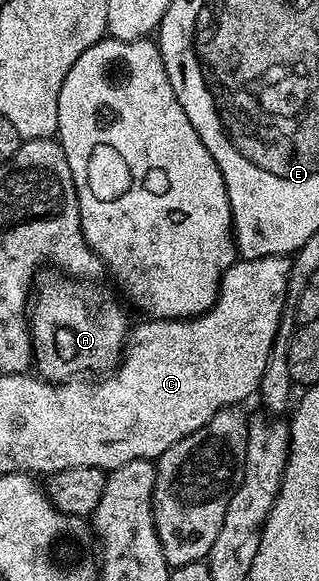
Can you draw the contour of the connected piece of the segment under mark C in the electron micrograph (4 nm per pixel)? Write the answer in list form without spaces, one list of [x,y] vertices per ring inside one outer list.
[[[290,257],[281,258],[243,258],[237,260],[223,273],[219,282],[219,295],[215,302],[203,314],[196,318],[164,318],[162,320],[143,320],[139,327],[132,329],[127,335],[125,349],[121,361],[115,369],[110,371],[102,380],[72,380],[69,382],[43,381],[43,476],[50,476],[58,470],[69,468],[85,468],[92,466],[104,472],[110,472],[121,464],[129,464],[129,460],[149,458],[157,460],[165,451],[177,444],[185,436],[197,432],[197,428],[204,426],[218,410],[238,407],[239,402],[246,400],[250,394],[254,395],[259,389],[259,381],[265,372],[265,364],[271,355],[271,349],[276,338],[279,337],[279,321],[285,317],[283,306],[288,305],[287,281],[291,275]]]

